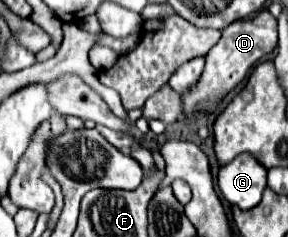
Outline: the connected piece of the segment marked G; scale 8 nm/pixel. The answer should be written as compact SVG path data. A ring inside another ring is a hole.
M249 153L237 155L219 169L219 189L231 205L251 209L261 203L267 187L267 169Z

